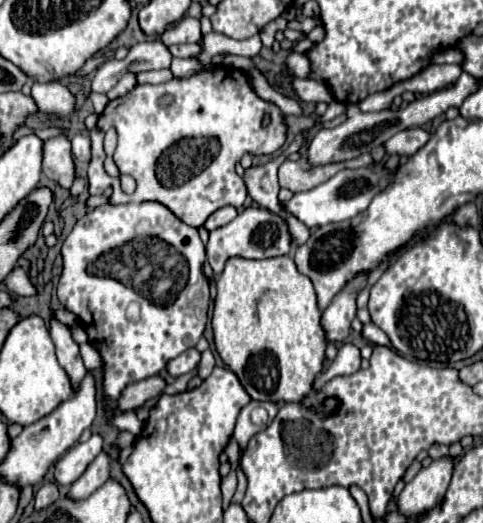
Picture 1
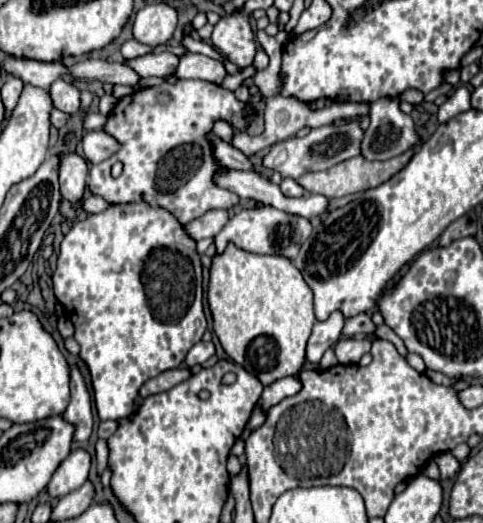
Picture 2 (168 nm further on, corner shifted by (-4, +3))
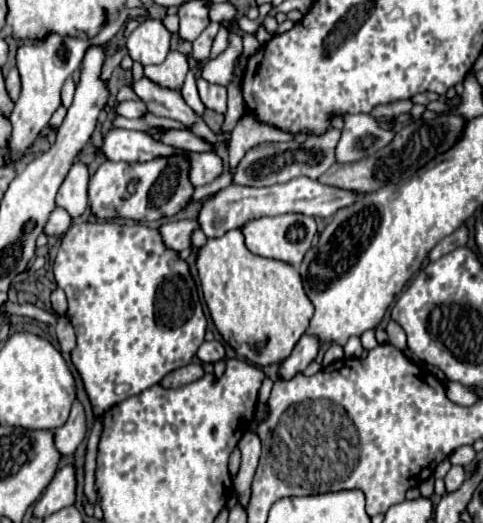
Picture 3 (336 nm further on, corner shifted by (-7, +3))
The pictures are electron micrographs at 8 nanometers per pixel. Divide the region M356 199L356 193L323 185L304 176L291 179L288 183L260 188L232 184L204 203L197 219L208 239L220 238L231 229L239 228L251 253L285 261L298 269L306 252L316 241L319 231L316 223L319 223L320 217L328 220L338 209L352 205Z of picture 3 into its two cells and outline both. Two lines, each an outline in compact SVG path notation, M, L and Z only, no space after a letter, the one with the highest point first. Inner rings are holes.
M304 176L291 179L288 183L260 188L232 184L217 192L204 203L197 219L206 237L208 239L216 239L222 237L226 232L231 231L231 229L244 226L245 223L248 223L248 221L257 216L301 213L302 215L315 217L318 220L321 220L320 217L326 217L324 220L328 220L338 209L352 205L352 202L356 201L356 199L356 193L330 185L323 185L323 183L319 183L317 180Z
M284 213L276 216L257 216L245 223L244 226L240 226L239 231L243 233L246 247L254 255L279 259L279 261L285 261L298 269L306 252L313 247L316 241L315 236L319 231L316 223L319 223L318 219L309 215Z

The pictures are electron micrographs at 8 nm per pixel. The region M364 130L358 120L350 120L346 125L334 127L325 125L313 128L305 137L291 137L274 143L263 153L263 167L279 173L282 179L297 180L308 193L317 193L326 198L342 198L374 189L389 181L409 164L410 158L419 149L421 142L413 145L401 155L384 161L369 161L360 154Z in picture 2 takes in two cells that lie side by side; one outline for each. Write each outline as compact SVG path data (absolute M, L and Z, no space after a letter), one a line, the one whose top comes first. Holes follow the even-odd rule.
M350 120L346 125L334 127L325 125L313 128L305 137L291 137L274 143L263 153L263 167L279 173L282 179L299 179L307 173L326 171L337 163L360 155L360 145L363 140L364 130L358 120Z
M418 142L416 145L413 145L413 148L407 149L407 151L404 151L401 155L384 161L369 161L364 159L360 154L342 163L337 163L337 165L333 165L330 169L326 169L326 171L307 173L296 180L308 193L324 195L328 199L335 197L342 198L347 195L353 195L353 193L362 193L368 191L368 189L374 189L378 187L378 185L382 185L385 181L389 181L390 177L397 175L399 171L409 164L410 158L412 158L416 150L419 149L420 144L421 142Z

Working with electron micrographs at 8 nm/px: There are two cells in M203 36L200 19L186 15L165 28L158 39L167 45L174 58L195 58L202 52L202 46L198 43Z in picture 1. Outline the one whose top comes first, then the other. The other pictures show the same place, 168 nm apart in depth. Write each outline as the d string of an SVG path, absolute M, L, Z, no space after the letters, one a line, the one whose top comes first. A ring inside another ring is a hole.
M186 15L177 23L165 28L164 32L161 32L161 35L158 36L158 39L168 47L175 44L199 43L203 36L200 28L200 19Z
M198 42L183 45L175 44L173 46L168 46L168 48L174 58L195 58L202 52L202 46L198 44Z

